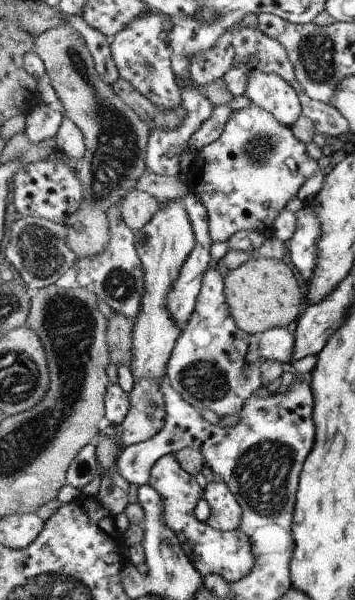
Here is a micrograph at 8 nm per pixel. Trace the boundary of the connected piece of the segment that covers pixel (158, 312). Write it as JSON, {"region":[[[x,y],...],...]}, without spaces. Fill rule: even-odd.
{"region":[[[175,198],[159,203],[159,210],[151,222],[134,233],[135,248],[146,273],[144,284],[147,291],[139,315],[134,318],[134,355],[130,363],[133,376],[131,411],[119,435],[126,446],[151,439],[165,425],[165,396],[159,381],[166,376],[167,362],[182,337],[182,329],[175,323],[175,317],[171,317],[171,311],[167,311],[166,296],[197,243],[193,223],[183,201]]]}

